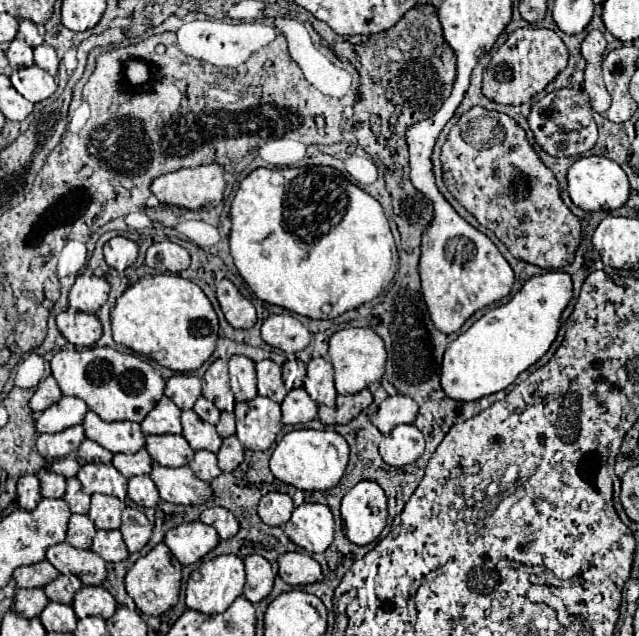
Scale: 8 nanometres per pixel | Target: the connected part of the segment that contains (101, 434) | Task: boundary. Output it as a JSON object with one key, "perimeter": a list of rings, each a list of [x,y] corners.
{"perimeter":[[[88,411],[82,423],[86,437],[106,447],[112,453],[136,453],[144,449],[146,435],[140,429],[140,423],[134,421],[102,421],[96,413]]]}

